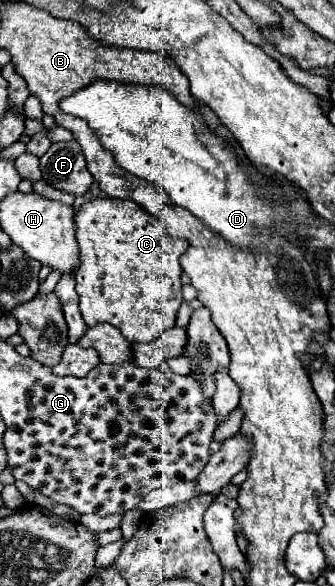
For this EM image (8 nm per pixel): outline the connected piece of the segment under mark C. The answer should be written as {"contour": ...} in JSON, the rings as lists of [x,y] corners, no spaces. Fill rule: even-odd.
{"contour":[[[120,199],[84,203],[76,213],[76,239],[80,245],[76,291],[88,327],[110,323],[132,343],[154,341],[162,331],[174,327],[182,303],[178,259],[188,249],[188,241],[170,237],[160,219],[136,203]]]}

